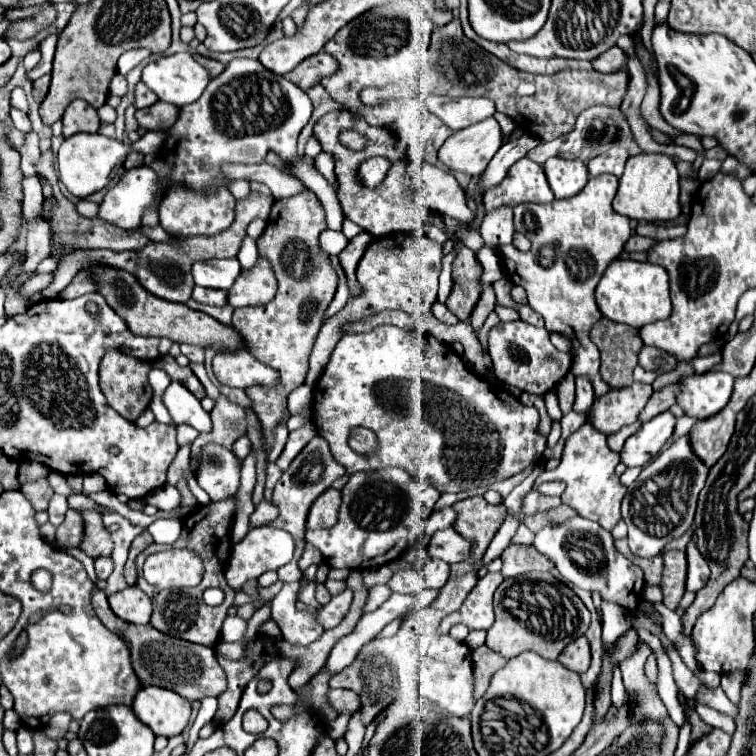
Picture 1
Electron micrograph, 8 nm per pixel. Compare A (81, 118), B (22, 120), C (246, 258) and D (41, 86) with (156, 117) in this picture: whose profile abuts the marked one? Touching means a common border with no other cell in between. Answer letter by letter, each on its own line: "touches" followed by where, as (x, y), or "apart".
A: apart
B: apart
C: apart
D: apart

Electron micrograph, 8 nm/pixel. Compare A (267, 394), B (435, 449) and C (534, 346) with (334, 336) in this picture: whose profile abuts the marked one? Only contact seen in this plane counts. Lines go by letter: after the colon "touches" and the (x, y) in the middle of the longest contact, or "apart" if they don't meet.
A: touches (312, 351)
B: touches (327, 360)
C: touches (491, 359)

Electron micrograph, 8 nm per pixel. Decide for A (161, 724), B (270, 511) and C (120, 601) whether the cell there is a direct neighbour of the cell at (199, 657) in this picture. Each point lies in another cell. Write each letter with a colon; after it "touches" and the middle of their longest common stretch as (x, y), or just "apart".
A: touches (168, 690)
B: apart
C: touches (120, 617)

